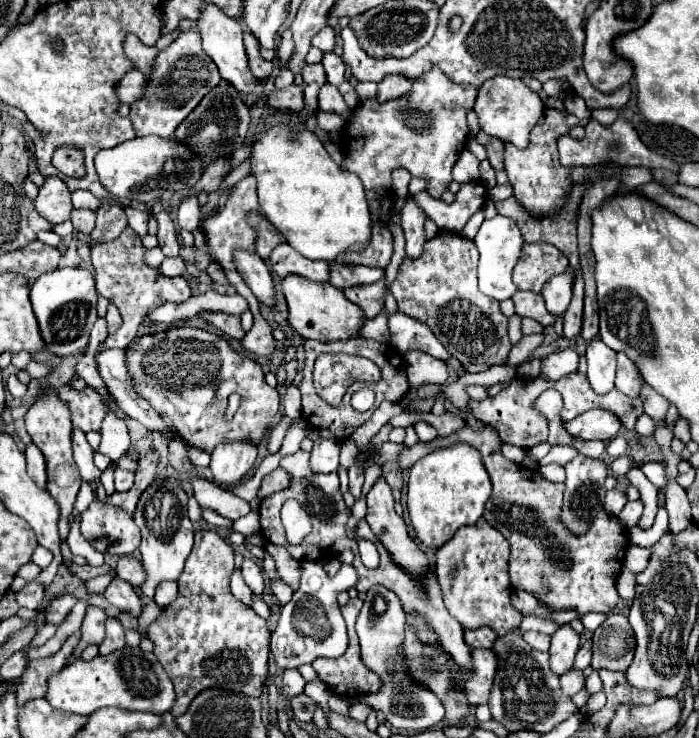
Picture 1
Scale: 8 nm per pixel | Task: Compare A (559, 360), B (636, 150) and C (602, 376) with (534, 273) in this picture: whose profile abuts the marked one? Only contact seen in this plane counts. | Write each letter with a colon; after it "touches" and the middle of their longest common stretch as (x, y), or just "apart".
A: apart
B: apart
C: apart

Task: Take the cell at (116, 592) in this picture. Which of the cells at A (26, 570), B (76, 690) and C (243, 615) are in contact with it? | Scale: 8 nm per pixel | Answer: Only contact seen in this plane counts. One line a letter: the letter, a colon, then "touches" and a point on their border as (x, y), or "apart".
A: apart
B: apart
C: touches (130, 613)

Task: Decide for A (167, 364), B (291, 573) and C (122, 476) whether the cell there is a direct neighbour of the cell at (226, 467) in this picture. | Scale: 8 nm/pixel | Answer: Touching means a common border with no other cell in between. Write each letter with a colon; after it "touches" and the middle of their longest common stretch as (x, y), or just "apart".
A: touches (234, 441)
B: apart
C: apart

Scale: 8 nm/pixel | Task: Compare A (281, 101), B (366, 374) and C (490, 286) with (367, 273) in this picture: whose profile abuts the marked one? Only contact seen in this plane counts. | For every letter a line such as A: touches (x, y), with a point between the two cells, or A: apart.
A: apart
B: apart
C: apart

